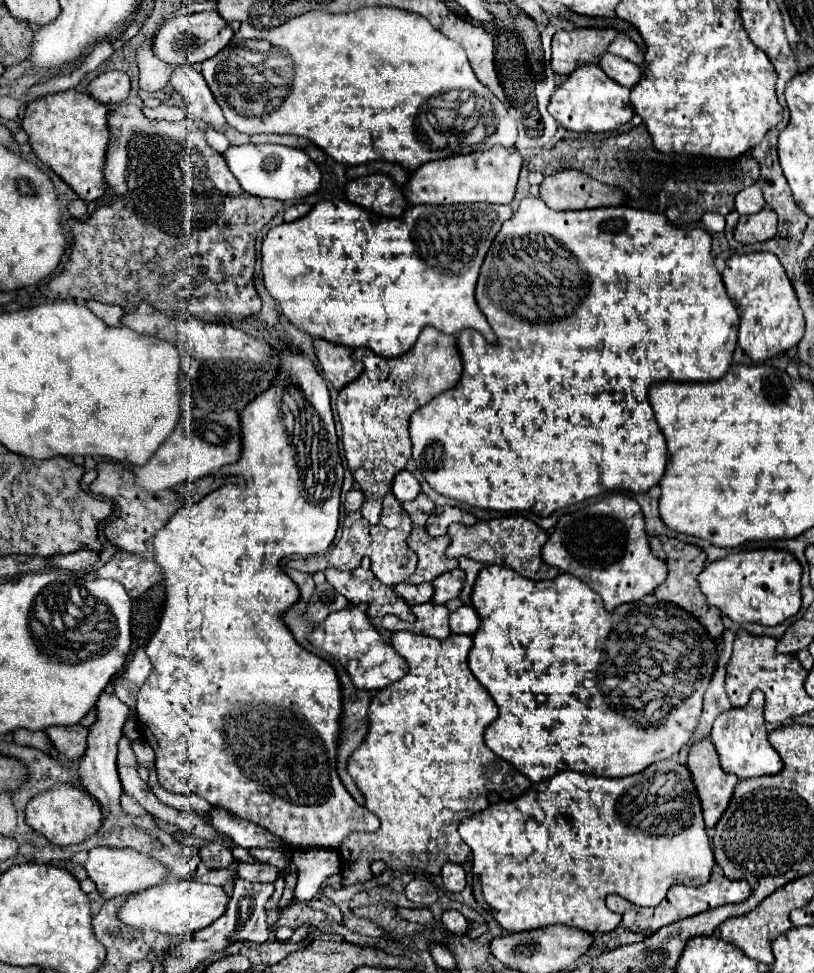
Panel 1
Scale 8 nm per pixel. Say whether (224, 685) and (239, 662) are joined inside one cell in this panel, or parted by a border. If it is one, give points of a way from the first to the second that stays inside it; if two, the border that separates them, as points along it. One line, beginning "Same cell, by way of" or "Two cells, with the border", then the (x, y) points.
Same cell, by way of (237, 675)

